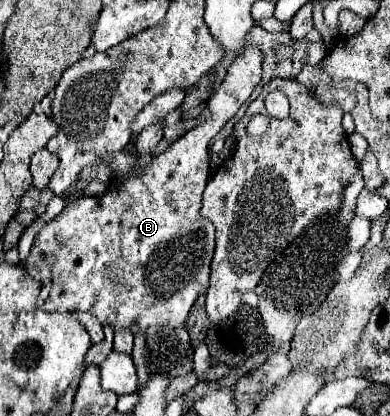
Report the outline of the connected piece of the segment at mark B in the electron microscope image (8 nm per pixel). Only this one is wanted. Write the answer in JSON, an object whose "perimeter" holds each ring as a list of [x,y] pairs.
{"perimeter":[[[248,44],[246,50],[230,64],[226,78],[208,100],[206,106],[210,116],[206,116],[200,126],[186,132],[166,152],[158,154],[146,168],[142,168],[142,176],[112,182],[104,196],[72,200],[66,204],[62,214],[58,214],[58,218],[50,220],[36,234],[24,268],[30,276],[42,282],[42,292],[38,298],[38,306],[42,310],[82,310],[114,328],[132,328],[132,324],[138,324],[146,336],[158,336],[158,332],[174,330],[186,322],[194,300],[210,286],[208,274],[214,254],[214,226],[200,214],[200,200],[210,174],[208,142],[238,112],[262,80],[262,60],[262,50]]]}

